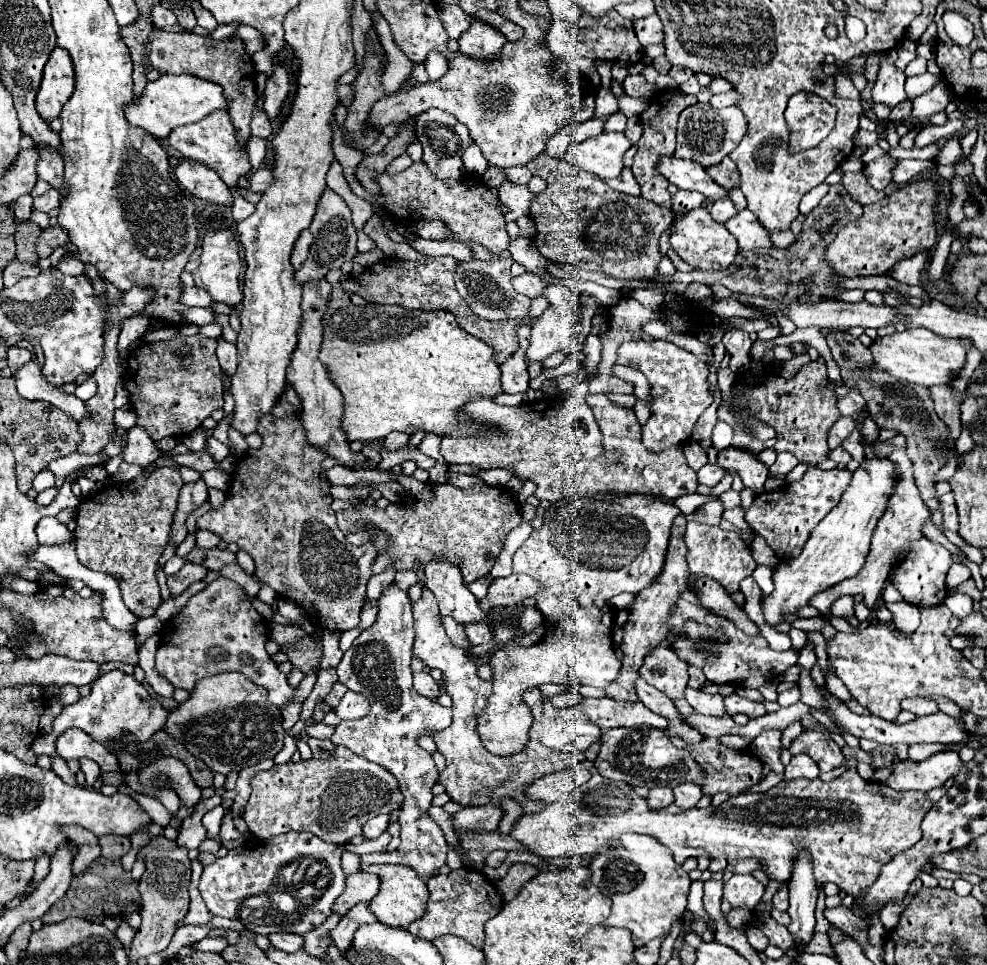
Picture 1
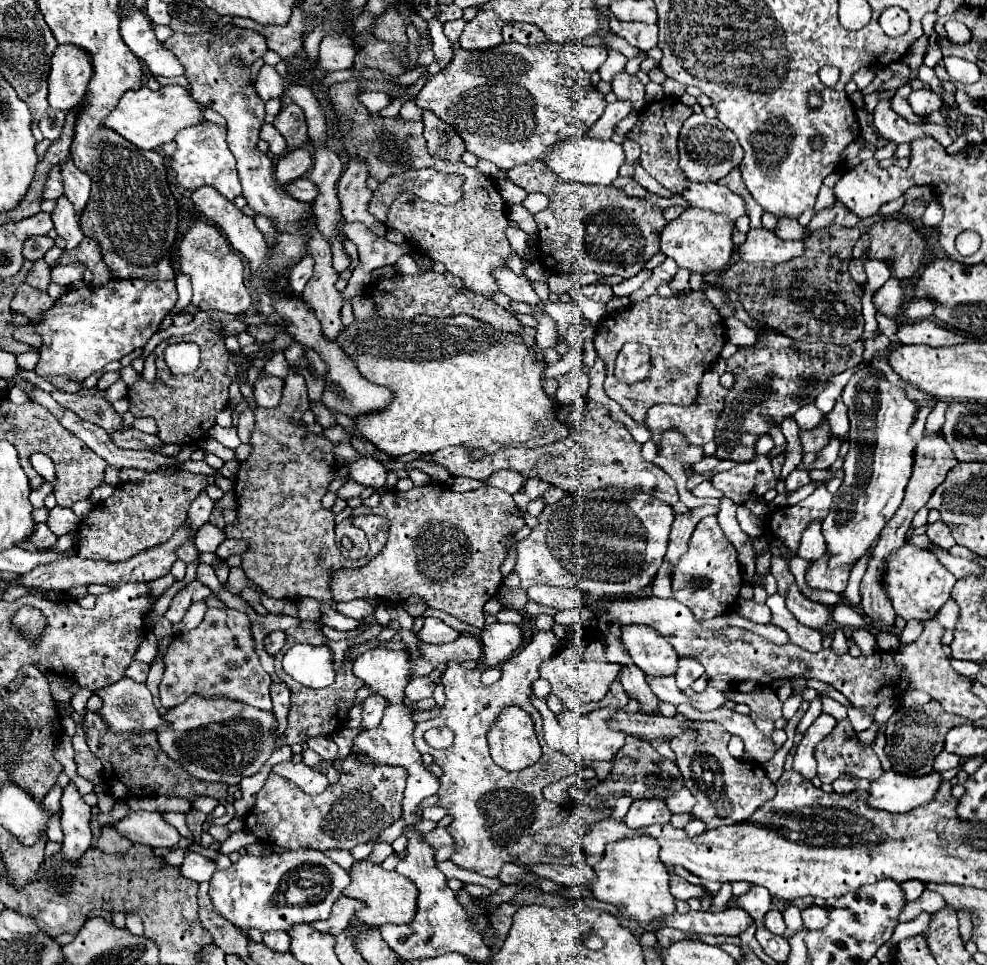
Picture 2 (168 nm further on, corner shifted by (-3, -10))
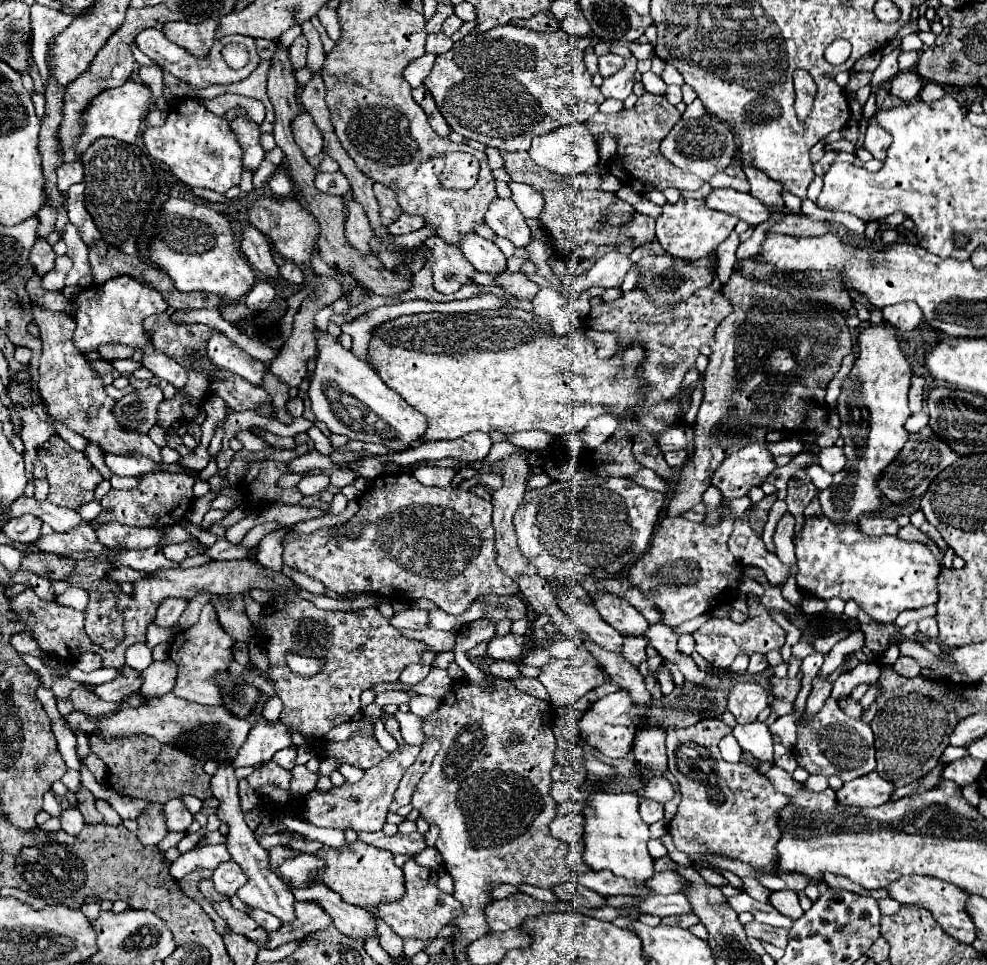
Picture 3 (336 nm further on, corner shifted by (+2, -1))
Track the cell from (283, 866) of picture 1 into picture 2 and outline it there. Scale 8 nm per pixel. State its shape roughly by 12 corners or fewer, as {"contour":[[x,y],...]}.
{"contour":[[318,850],[240,856],[210,880],[242,930],[330,916],[350,874]]}

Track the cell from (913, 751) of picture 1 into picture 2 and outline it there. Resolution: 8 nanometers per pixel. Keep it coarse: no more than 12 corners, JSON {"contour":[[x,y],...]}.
{"contour":[[942,752],[934,760],[934,770],[950,770],[960,764],[960,758]]}

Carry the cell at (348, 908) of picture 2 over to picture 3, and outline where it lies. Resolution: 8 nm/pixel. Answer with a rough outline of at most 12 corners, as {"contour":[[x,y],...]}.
{"contour":[[309,901],[295,903],[297,921],[269,935],[267,949],[321,931],[333,919]]}

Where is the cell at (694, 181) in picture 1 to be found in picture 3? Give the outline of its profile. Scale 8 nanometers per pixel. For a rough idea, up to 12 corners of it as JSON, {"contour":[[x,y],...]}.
{"contour":[[731,187],[711,189],[705,205],[749,225],[769,217],[759,199]]}

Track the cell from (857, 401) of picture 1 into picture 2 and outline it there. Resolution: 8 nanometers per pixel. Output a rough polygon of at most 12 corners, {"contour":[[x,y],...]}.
{"contour":[[842,400],[826,414],[832,436],[846,438],[848,410]]}

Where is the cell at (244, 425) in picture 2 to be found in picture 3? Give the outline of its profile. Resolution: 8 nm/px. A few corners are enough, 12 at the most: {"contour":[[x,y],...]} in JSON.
{"contour":[[239,431],[235,439],[249,451],[265,449],[251,431]]}

